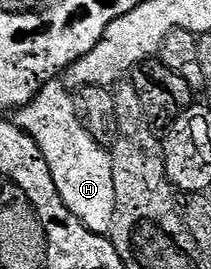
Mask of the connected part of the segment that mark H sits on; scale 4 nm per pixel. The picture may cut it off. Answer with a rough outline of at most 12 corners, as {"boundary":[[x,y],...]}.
{"boundary":[[66,83],[46,84],[19,127],[86,228],[111,231],[111,153],[81,126]]}

